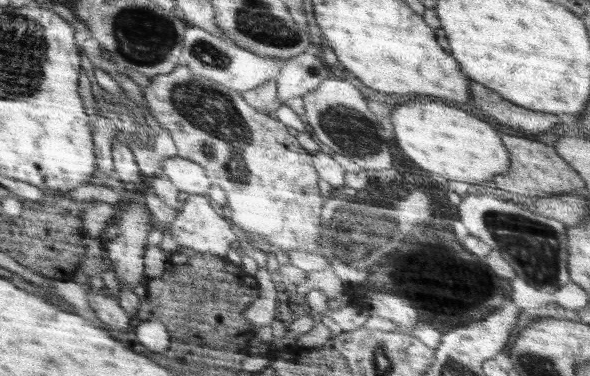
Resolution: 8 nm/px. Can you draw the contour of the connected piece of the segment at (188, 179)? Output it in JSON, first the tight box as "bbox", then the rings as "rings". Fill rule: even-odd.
{"bbox":[162,156,212,196],"rings":[[[175,156],[164,160],[162,174],[167,175],[171,182],[180,190],[182,196],[188,195],[206,195],[209,187],[212,185],[210,178],[206,175],[205,169],[192,160]]]}

